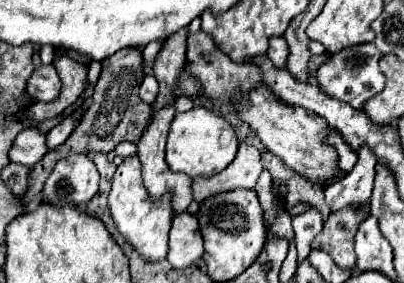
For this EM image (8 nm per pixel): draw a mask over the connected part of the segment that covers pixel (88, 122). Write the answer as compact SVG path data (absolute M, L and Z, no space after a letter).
M123 49L123 51L117 51L115 55L111 55L109 59L105 59L105 63L101 63L101 65L103 65L103 69L101 69L99 81L95 85L95 91L93 91L93 97L91 97L91 105L87 107L85 115L81 117L79 125L75 127L75 131L71 133L71 137L65 143L61 143L61 147L55 147L53 151L49 151L29 171L29 191L25 191L23 197L19 197L19 201L23 203L23 207L27 211L37 203L45 179L49 177L49 173L53 171L53 167L55 167L55 163L59 159L63 159L67 155L73 155L73 153L91 153L91 151L95 151L95 153L109 153L121 141L137 143L137 139L145 131L147 121L149 121L151 105L143 103L139 99L139 95L137 95L139 85L141 85L141 79L145 77L143 75L141 49Z

